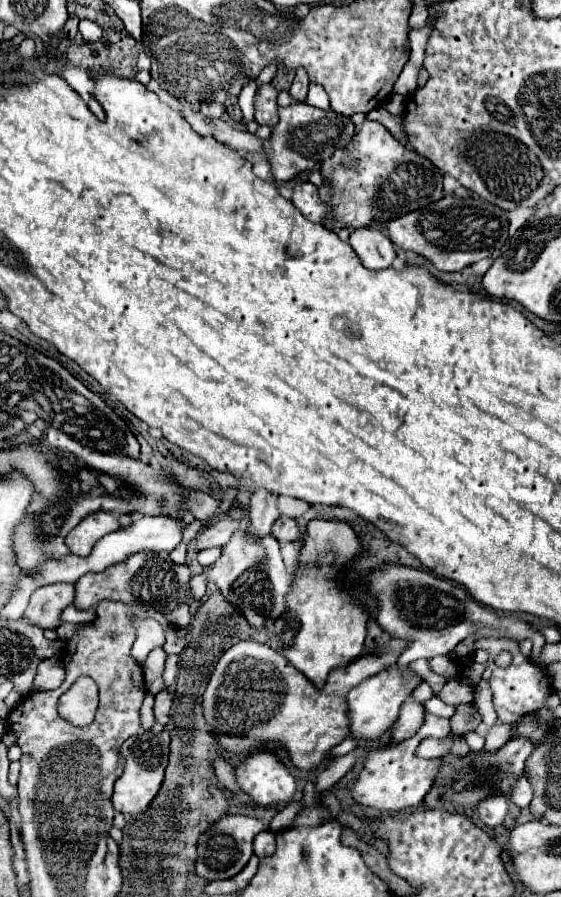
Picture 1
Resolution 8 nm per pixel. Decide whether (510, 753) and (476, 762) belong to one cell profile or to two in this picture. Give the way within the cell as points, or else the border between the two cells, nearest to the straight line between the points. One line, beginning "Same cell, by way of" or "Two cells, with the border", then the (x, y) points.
Same cell, by way of (493, 759)

